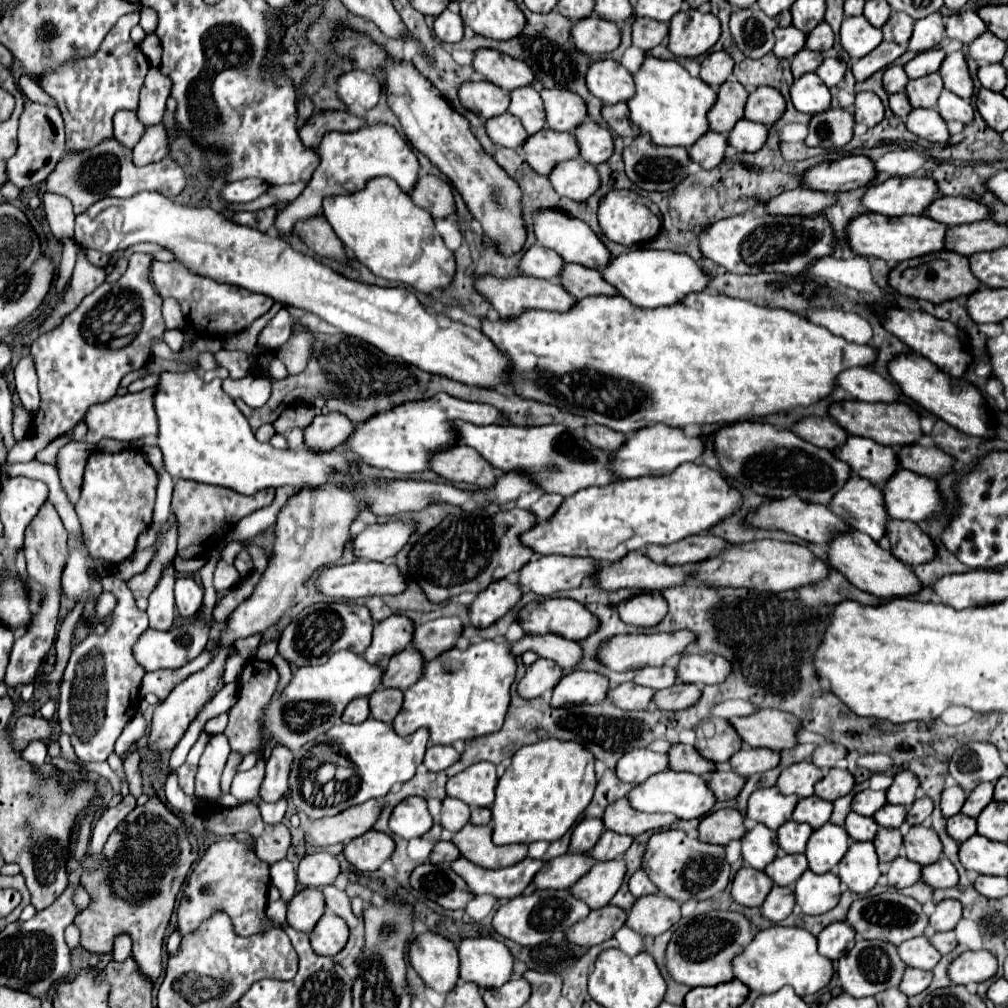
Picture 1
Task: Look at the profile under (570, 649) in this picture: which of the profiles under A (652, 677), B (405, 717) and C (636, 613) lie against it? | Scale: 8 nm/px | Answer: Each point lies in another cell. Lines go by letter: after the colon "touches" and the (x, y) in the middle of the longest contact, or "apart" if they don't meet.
A: apart
B: touches (510, 650)
C: apart

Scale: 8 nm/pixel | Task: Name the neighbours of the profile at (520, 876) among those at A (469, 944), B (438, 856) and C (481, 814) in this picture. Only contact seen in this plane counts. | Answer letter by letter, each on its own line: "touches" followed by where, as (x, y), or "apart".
A: apart
B: touches (451, 859)
C: apart

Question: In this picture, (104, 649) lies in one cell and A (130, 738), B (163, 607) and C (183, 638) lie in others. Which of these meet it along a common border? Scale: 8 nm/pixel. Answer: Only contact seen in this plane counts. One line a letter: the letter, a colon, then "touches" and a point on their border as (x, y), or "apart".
A: touches (122, 732)
B: touches (147, 618)
C: touches (134, 654)

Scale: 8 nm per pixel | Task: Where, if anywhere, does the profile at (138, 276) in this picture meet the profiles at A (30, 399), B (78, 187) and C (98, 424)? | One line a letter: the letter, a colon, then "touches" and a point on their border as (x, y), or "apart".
A: touches (37, 383)
B: apart
C: touches (97, 403)

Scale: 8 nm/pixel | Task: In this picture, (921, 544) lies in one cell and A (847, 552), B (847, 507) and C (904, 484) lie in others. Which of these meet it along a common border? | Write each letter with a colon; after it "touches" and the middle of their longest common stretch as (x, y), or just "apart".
A: touches (900, 560)
B: touches (885, 526)
C: touches (904, 520)

